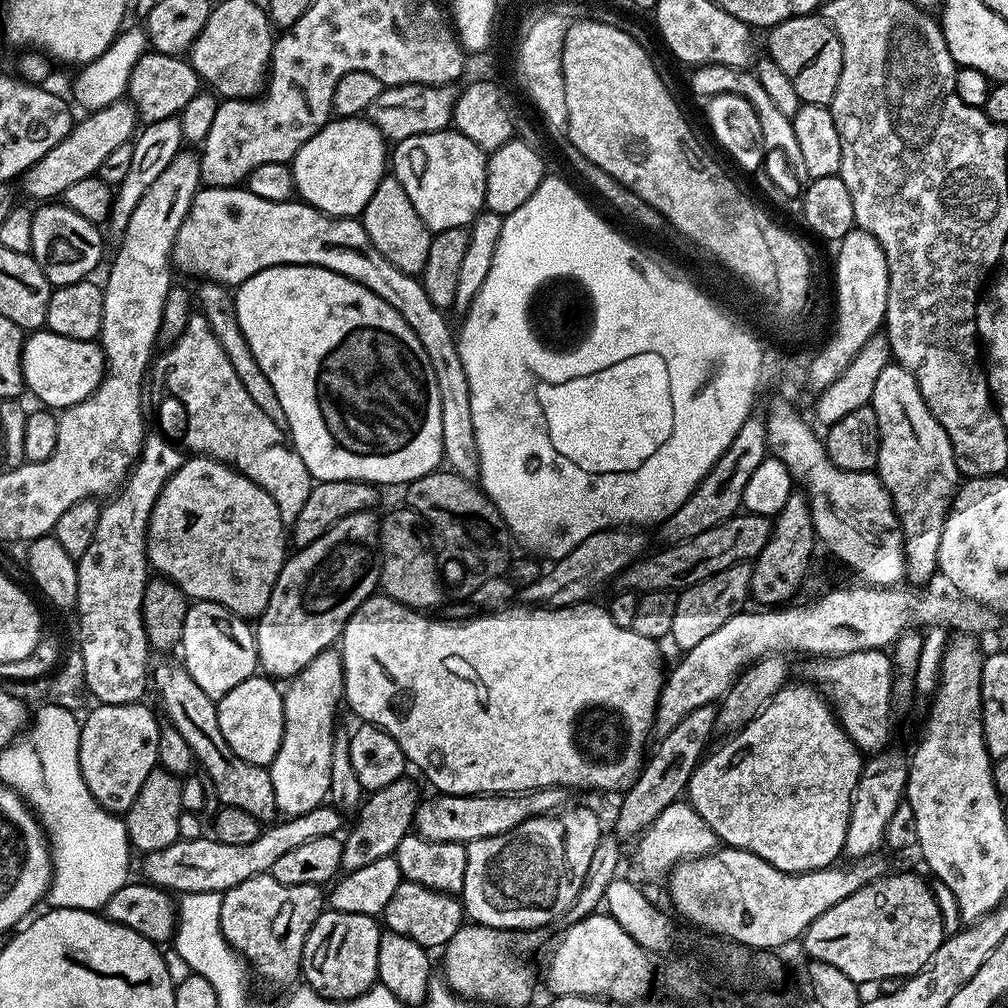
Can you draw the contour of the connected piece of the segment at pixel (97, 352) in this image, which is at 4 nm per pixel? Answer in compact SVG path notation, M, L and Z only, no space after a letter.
M47 330L25 335L22 346L22 378L25 389L33 392L48 410L63 410L82 402L100 385L106 371L104 350L96 340L66 338Z

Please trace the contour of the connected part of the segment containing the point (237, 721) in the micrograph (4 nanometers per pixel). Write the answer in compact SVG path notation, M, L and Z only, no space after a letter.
M263 674L246 678L246 682L238 682L230 694L216 701L218 727L222 730L222 738L238 754L238 758L246 758L246 762L254 762L265 766L271 765L278 754L278 746L282 746L284 733L284 697L281 689L275 688L273 681Z

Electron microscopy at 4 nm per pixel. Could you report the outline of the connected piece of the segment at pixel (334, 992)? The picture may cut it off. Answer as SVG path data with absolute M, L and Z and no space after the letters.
M331 910L321 912L304 943L300 963L303 983L328 1000L349 1000L366 994L378 980L381 935L377 917Z

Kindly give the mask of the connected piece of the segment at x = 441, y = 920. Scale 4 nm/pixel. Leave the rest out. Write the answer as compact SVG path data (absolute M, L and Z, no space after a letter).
M401 879L398 890L394 890L390 902L386 902L382 913L382 924L387 931L406 934L406 938L414 938L418 946L429 950L443 949L465 923L466 913L463 903L455 895L436 892L433 888L405 879Z

